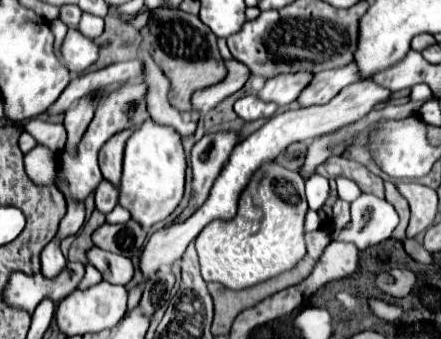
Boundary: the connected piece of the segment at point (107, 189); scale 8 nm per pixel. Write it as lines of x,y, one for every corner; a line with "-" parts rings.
101,179
101,183
95,189
95,207
101,213
109,213
115,205
117,205
117,187
111,181

